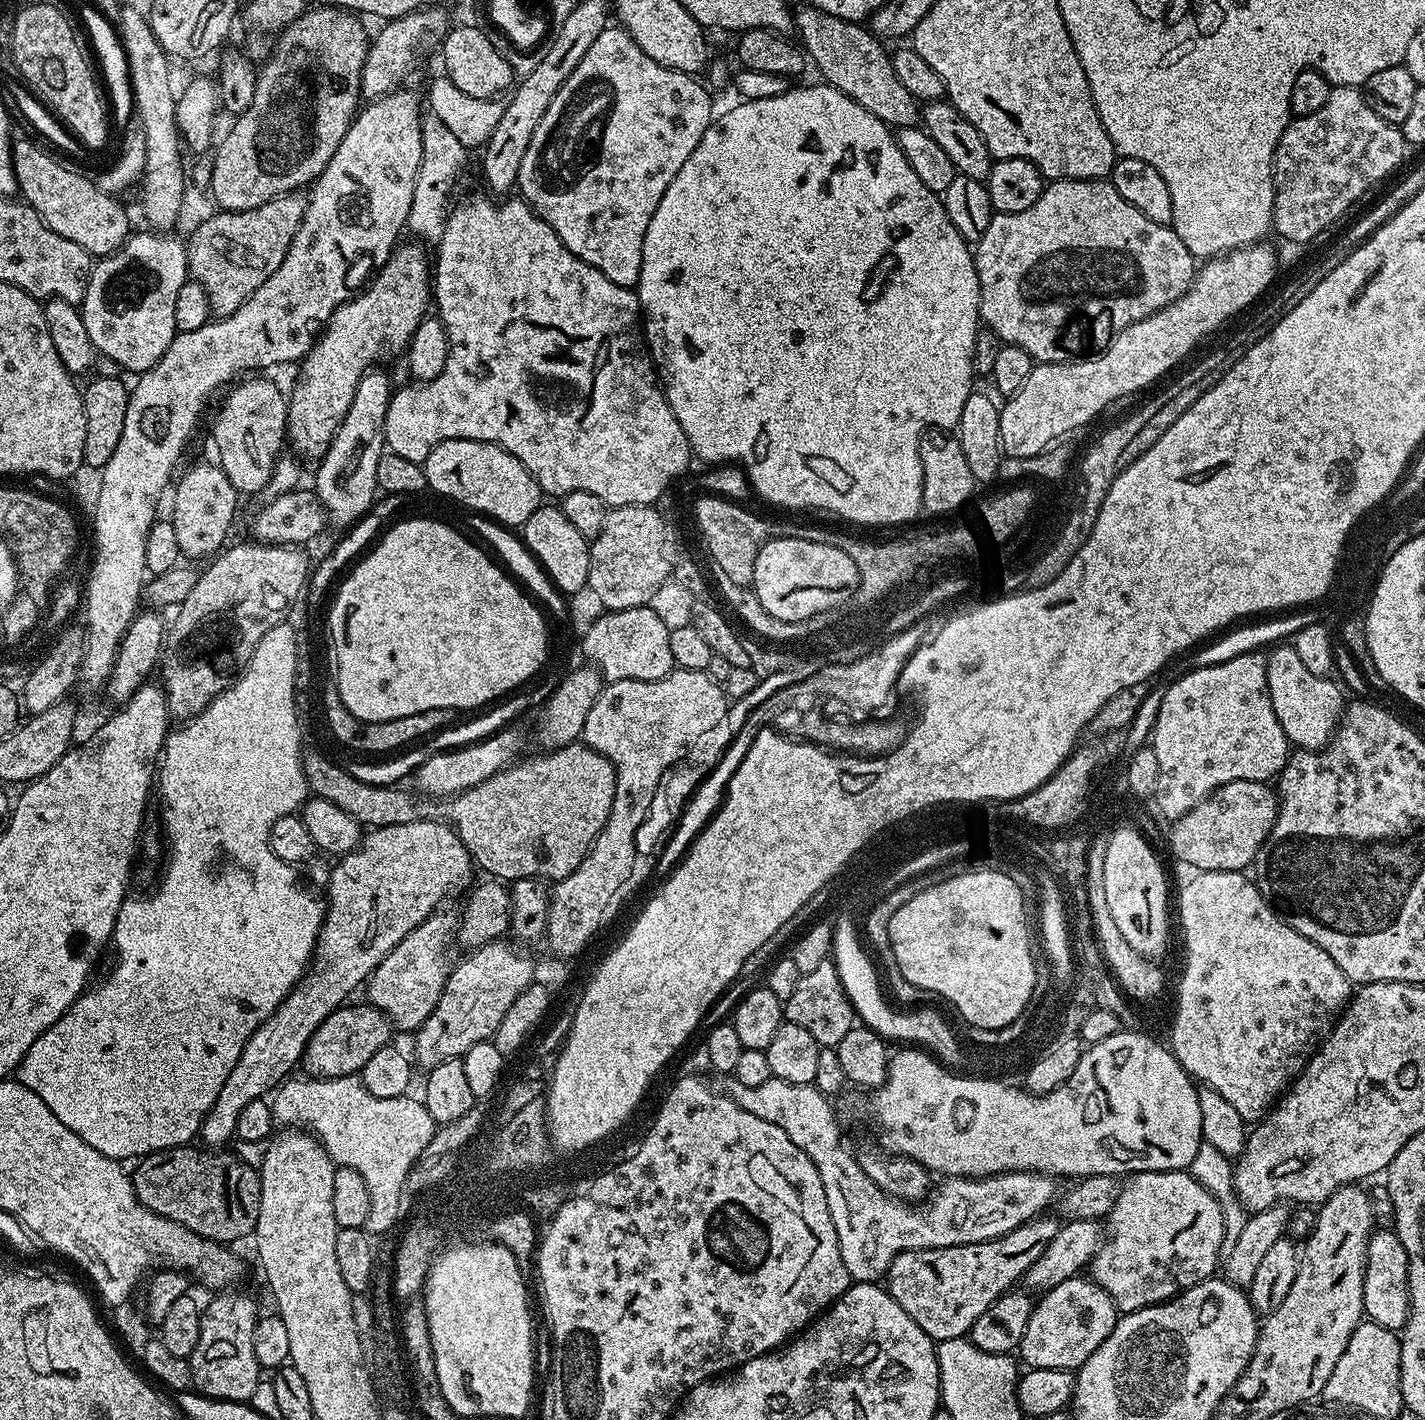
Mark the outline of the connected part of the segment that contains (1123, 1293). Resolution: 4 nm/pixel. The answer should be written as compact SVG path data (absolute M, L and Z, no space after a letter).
M1191 1171L1137 1172L1127 1183L1121 1187L1120 1193L1118 1194L1118 1202L1114 1202L1114 1206L1107 1214L1106 1239L1104 1243L1101 1244L1100 1249L1094 1254L1090 1265L1090 1278L1095 1284L1102 1286L1102 1290L1106 1290L1106 1294L1110 1294L1110 1298L1116 1303L1117 1309L1119 1309L1121 1313L1137 1312L1151 1304L1162 1304L1166 1300L1171 1300L1173 1296L1177 1296L1178 1293L1186 1291L1187 1288L1193 1288L1198 1282L1209 1279L1209 1277L1215 1273L1212 1271L1214 1271L1215 1268L1217 1271L1218 1265L1221 1263L1222 1249L1226 1244L1224 1211L1220 1208L1218 1201L1210 1194L1210 1190L1206 1190L1192 1177Z

